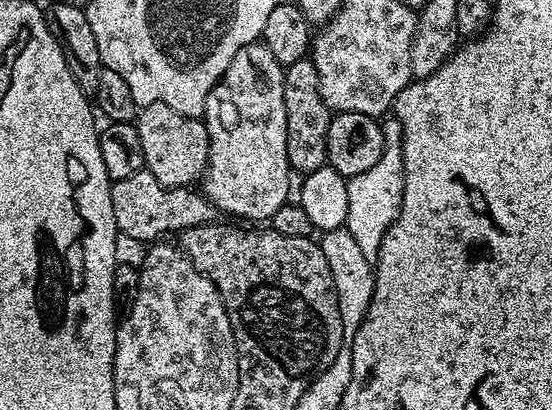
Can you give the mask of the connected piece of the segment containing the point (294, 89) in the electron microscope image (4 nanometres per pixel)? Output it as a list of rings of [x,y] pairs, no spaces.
[[[310,57],[293,61],[283,73],[285,85],[285,117],[287,118],[287,156],[292,172],[300,176],[327,166],[327,138],[332,110],[325,105],[319,88],[317,65]]]

